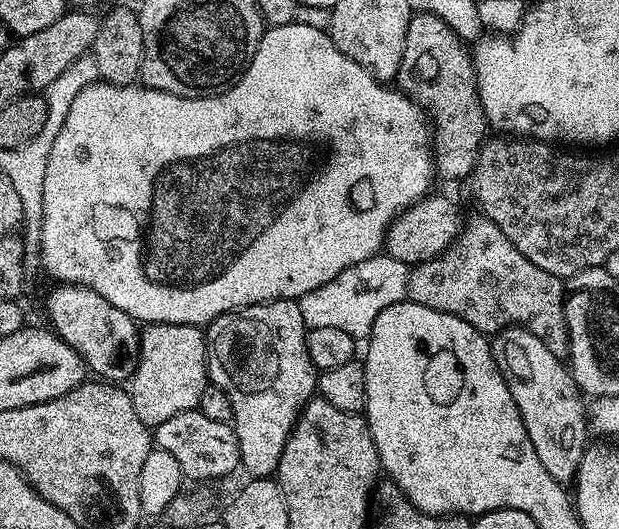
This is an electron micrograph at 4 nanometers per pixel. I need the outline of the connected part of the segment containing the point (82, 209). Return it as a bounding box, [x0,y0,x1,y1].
[40,22,436,328]

